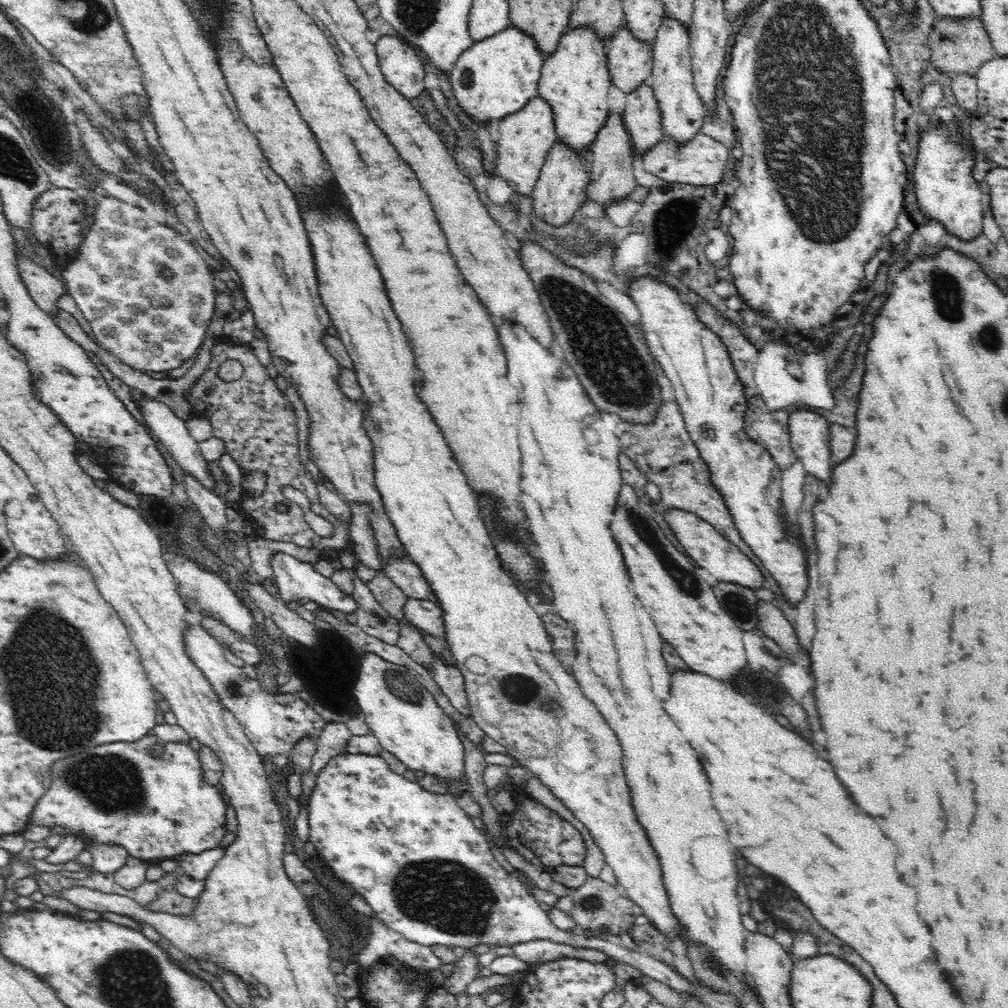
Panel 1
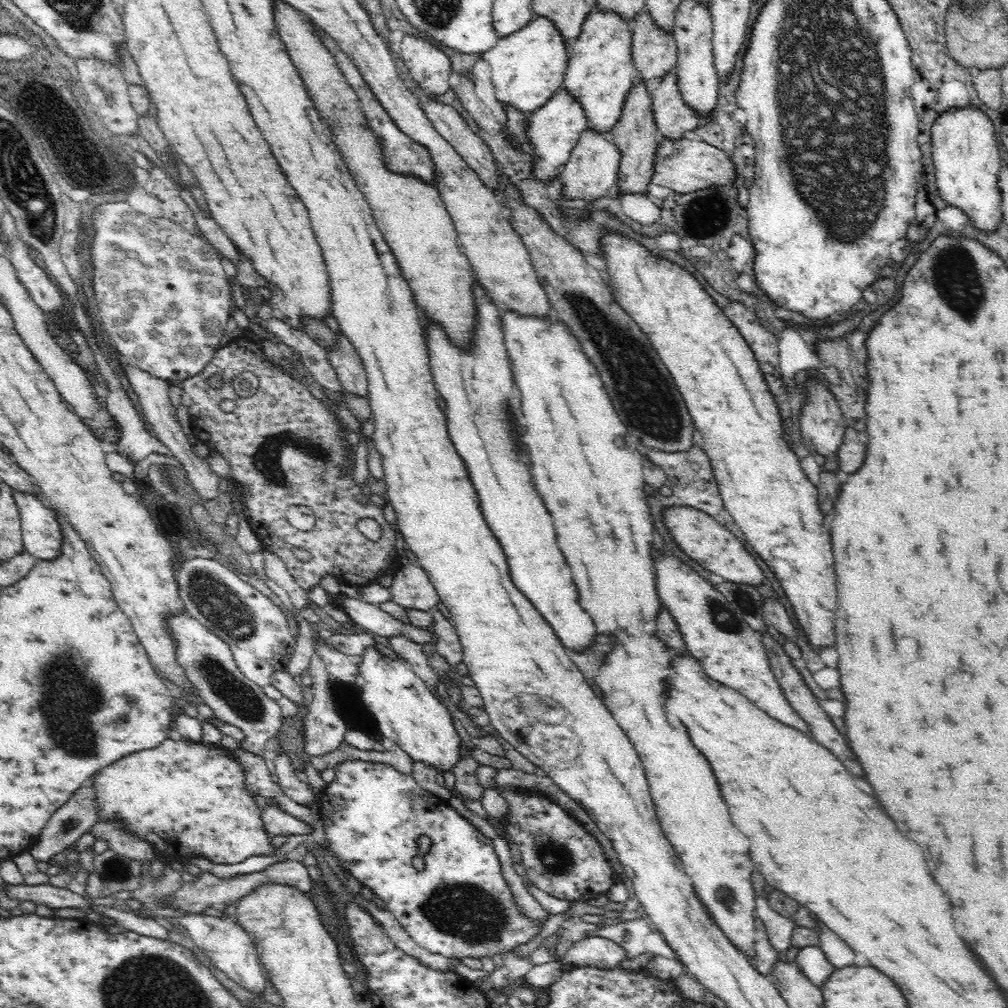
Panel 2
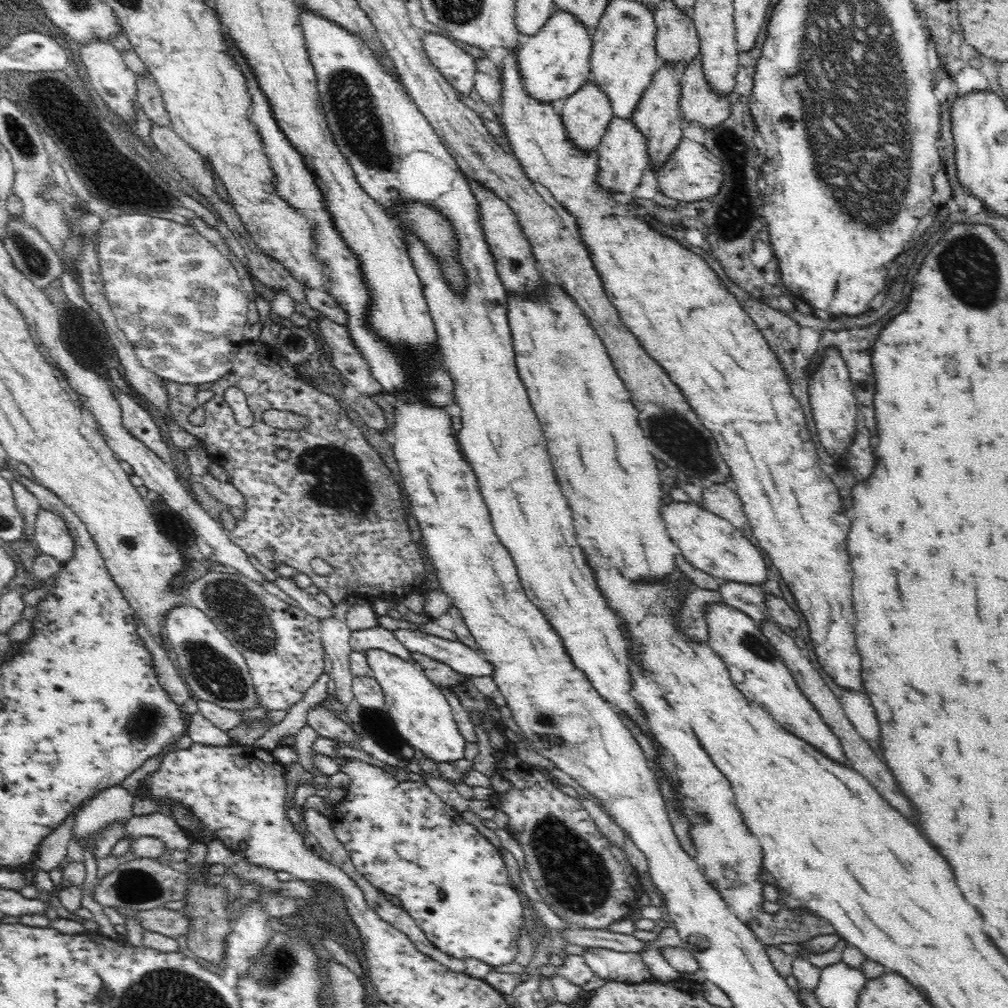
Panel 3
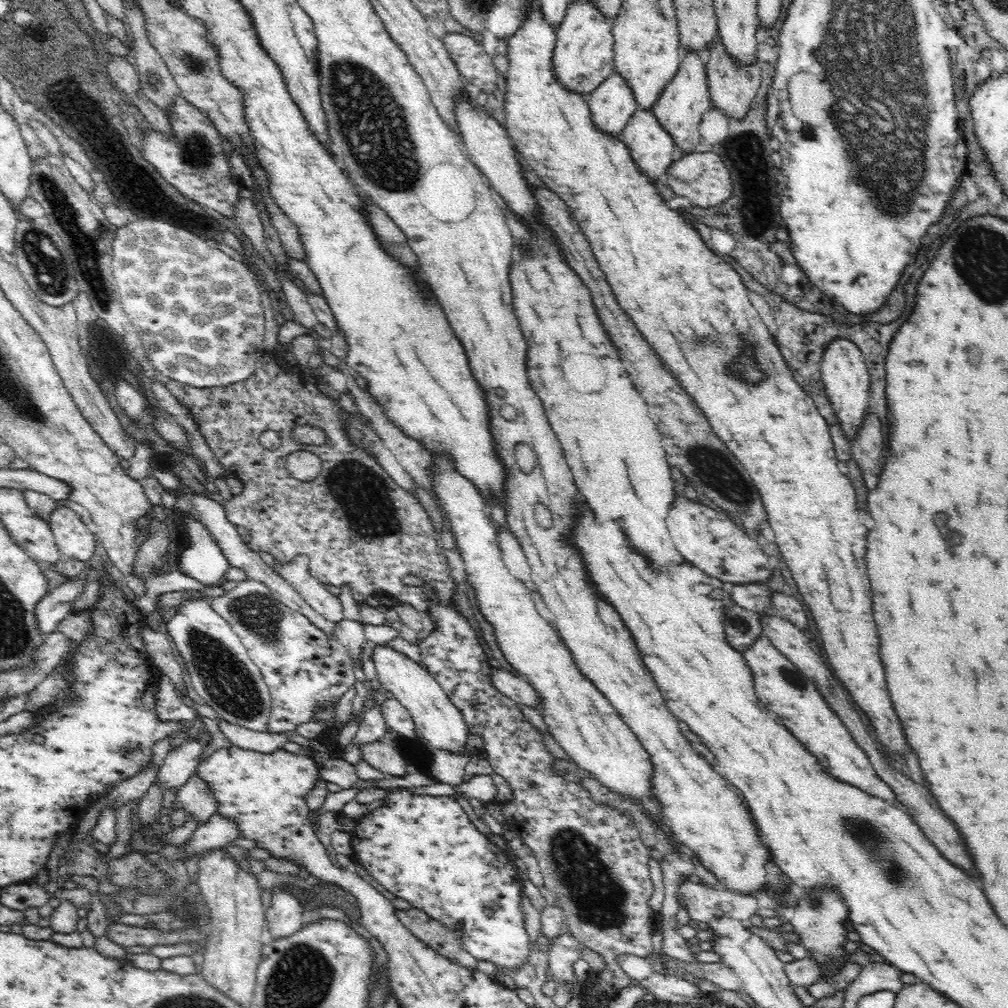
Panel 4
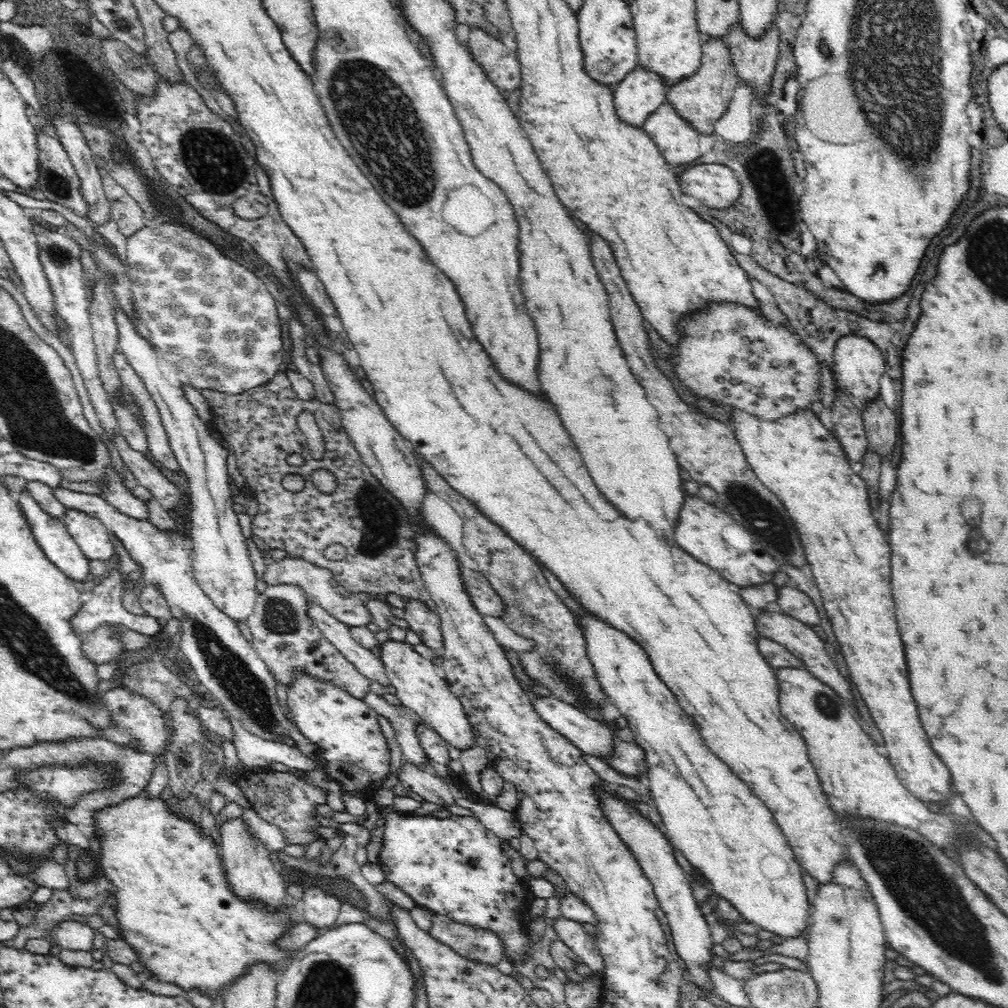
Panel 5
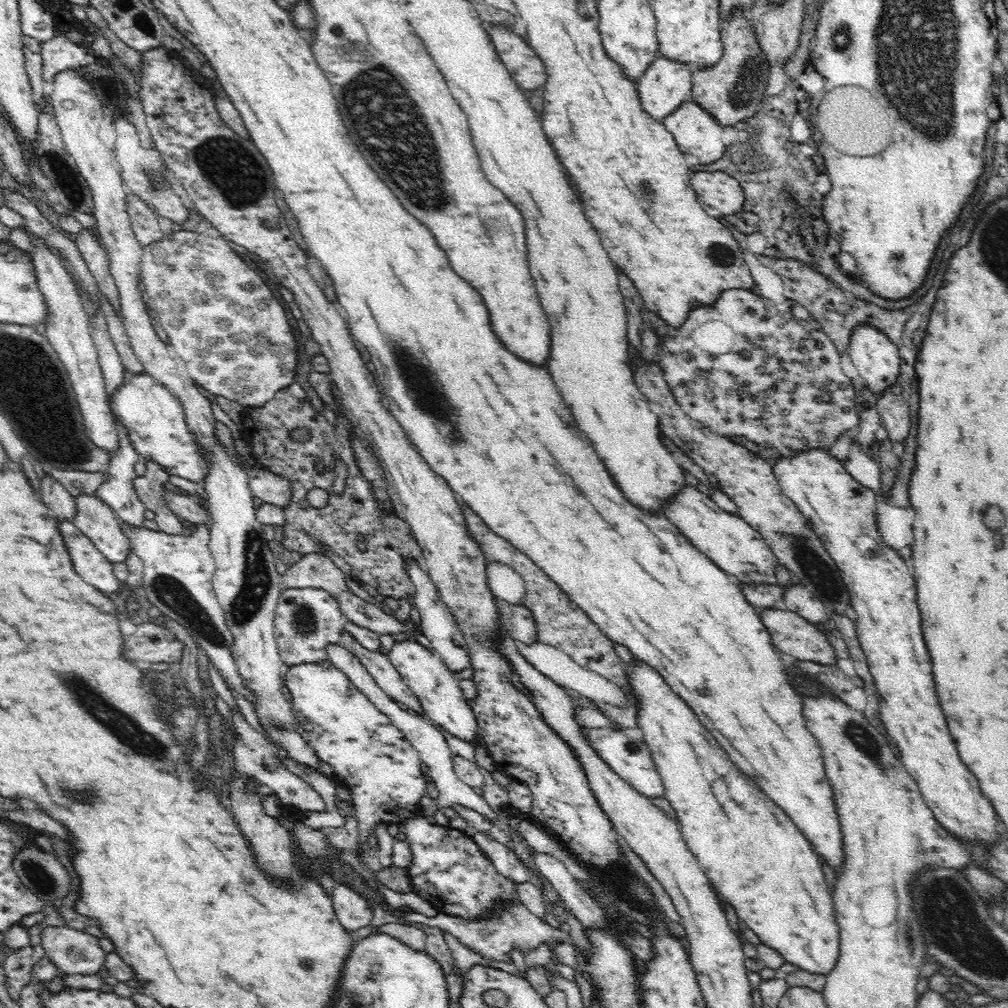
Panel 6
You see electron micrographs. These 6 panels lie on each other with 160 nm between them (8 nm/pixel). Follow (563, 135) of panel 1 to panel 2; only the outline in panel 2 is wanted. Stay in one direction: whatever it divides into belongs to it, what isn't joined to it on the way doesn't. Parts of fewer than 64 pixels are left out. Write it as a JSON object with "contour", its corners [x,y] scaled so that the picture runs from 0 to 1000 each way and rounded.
{"contour":[[[589,9],[576,26],[576,33],[565,42],[565,57],[557,87],[573,98],[583,114],[584,127],[593,132],[605,131],[611,125],[622,93],[628,86],[623,50],[627,50],[625,20],[603,10]]]}

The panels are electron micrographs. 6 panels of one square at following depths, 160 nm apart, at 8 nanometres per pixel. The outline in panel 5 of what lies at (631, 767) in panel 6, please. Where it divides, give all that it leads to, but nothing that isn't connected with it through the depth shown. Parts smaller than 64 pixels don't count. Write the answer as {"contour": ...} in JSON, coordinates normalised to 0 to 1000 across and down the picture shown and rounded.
{"contour":[[[553,691],[528,693],[532,706],[555,727],[571,739],[579,748],[599,749],[607,737],[607,724],[589,715],[579,705],[557,695]]]}

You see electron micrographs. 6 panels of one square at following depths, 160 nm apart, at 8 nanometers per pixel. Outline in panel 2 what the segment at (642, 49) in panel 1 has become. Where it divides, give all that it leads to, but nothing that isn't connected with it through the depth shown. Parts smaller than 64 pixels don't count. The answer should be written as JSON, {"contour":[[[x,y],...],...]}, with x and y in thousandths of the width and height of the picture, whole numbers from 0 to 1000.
{"contour":[[[639,11],[631,15],[625,24],[628,27],[627,60],[634,71],[634,79],[642,81],[645,88],[652,86],[663,71],[668,71],[673,63],[672,42],[668,38],[666,30],[659,30],[652,26],[645,13]]]}

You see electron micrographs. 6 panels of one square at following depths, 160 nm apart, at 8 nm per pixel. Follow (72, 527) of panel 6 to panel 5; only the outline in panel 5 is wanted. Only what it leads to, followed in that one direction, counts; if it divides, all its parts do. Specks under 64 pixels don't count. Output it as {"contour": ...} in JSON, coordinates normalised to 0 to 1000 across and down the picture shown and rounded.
{"contour":[[[27,485],[17,489],[16,495],[21,502],[21,505],[26,511],[27,518],[31,522],[33,532],[38,536],[40,544],[44,546],[44,550],[48,552],[48,556],[53,558],[63,569],[66,569],[73,576],[85,577],[87,572],[92,570],[89,566],[89,555],[84,553],[84,550],[77,544],[75,537],[72,536],[68,526],[64,524],[64,520],[61,515],[50,512],[44,508],[36,495],[28,488]]]}

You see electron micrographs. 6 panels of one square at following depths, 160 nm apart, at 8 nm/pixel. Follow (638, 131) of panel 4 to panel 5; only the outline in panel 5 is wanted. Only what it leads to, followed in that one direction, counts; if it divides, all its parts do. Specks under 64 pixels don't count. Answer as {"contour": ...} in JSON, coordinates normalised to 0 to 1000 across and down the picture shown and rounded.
{"contour":[[[664,102],[653,106],[639,121],[638,128],[650,139],[661,159],[671,165],[696,155],[694,135]]]}

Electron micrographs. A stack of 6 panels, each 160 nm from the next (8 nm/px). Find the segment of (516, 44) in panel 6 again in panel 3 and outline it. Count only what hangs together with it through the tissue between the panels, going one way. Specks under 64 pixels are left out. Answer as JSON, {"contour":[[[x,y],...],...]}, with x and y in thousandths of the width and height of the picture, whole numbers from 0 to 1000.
{"contour":[[[423,33],[419,44],[426,62],[441,75],[441,79],[454,91],[466,93],[471,87],[470,76],[474,71],[472,58],[450,42],[448,38],[436,33]]]}

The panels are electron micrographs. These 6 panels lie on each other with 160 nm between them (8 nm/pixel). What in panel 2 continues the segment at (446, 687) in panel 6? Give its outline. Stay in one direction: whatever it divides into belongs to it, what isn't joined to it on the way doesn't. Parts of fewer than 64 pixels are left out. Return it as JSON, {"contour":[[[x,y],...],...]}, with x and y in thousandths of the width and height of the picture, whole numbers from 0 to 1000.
{"contour":[[[363,642],[356,659],[358,700],[341,703],[341,710],[351,720],[364,718],[374,729],[391,734],[413,755],[445,764],[457,755],[459,738],[450,721],[447,705],[433,692],[425,681],[397,652],[385,652],[372,642]]]}

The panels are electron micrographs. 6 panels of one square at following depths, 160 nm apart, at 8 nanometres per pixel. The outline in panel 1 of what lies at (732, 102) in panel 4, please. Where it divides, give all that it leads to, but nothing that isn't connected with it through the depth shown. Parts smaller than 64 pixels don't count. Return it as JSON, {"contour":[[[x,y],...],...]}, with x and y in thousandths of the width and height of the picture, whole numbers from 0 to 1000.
{"contour":[[[646,82],[632,86],[623,92],[623,103],[619,107],[621,131],[624,132],[624,141],[632,151],[643,151],[653,142],[661,139],[657,124],[657,114],[649,88]]]}

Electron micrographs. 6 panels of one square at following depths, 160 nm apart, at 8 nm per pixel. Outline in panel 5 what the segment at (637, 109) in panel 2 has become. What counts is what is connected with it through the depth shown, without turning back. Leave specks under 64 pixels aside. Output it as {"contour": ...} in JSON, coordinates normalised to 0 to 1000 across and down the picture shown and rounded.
{"contour":[[[715,37],[700,39],[695,50],[695,64],[681,77],[668,83],[664,89],[661,100],[668,104],[672,112],[679,117],[692,132],[704,133],[709,131],[710,121],[716,119],[724,100],[727,98],[728,89],[734,81],[730,81],[730,69],[726,62],[722,62],[722,44]]]}

